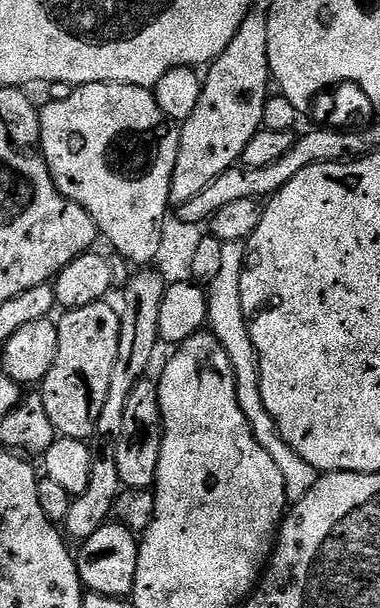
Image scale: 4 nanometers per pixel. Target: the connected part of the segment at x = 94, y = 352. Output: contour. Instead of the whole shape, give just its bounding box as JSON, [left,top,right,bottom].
[40,301,122,440]

